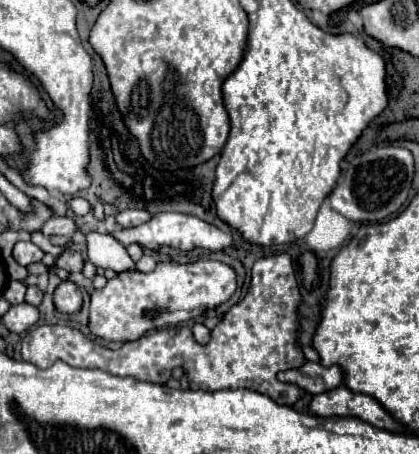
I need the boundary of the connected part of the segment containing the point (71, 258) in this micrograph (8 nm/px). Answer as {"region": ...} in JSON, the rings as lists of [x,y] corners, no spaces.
{"region":[[[65,249],[59,257],[57,257],[57,267],[65,269],[65,271],[81,271],[83,269],[83,257],[73,251],[73,249]]]}

